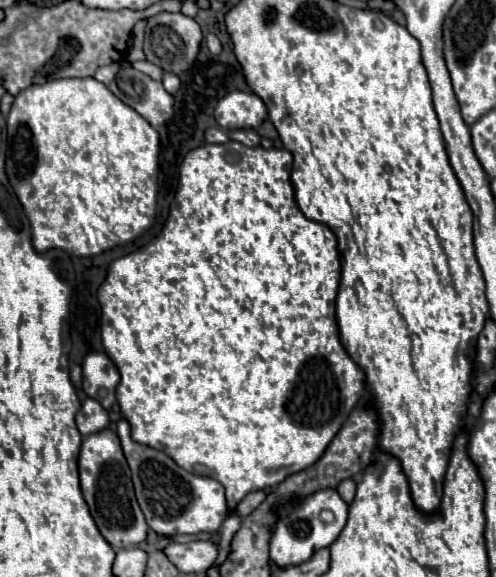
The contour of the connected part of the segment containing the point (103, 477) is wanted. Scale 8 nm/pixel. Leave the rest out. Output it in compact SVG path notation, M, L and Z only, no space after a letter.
M104 429L100 433L88 435L82 439L80 459L80 487L86 505L90 507L90 513L96 521L96 527L100 529L102 537L108 541L112 549L124 549L138 545L148 535L148 525L144 519L144 513L134 497L134 487L130 479L130 467L124 459L120 439L114 431Z

